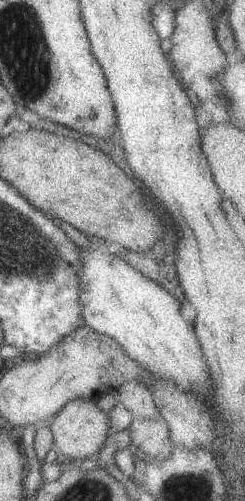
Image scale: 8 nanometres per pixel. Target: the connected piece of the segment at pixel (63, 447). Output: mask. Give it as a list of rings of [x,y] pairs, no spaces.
[[[74,398],[62,406],[51,418],[49,429],[52,432],[53,449],[65,456],[67,465],[90,459],[99,452],[99,448],[106,441],[110,434],[109,427],[106,411],[102,411],[94,402],[89,402],[89,400],[81,402]]]

